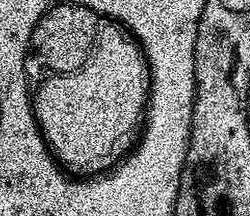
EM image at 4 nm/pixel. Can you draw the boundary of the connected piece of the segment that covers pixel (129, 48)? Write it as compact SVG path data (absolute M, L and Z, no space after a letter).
M111 18L105 19L96 31L92 53L81 68L63 72L60 76L48 74L41 80L44 81L34 88L32 113L36 115L36 125L40 128L44 143L69 173L80 178L95 178L112 171L136 147L148 107L148 89L152 86L152 75L148 72L148 59L144 56L140 43L124 25Z

